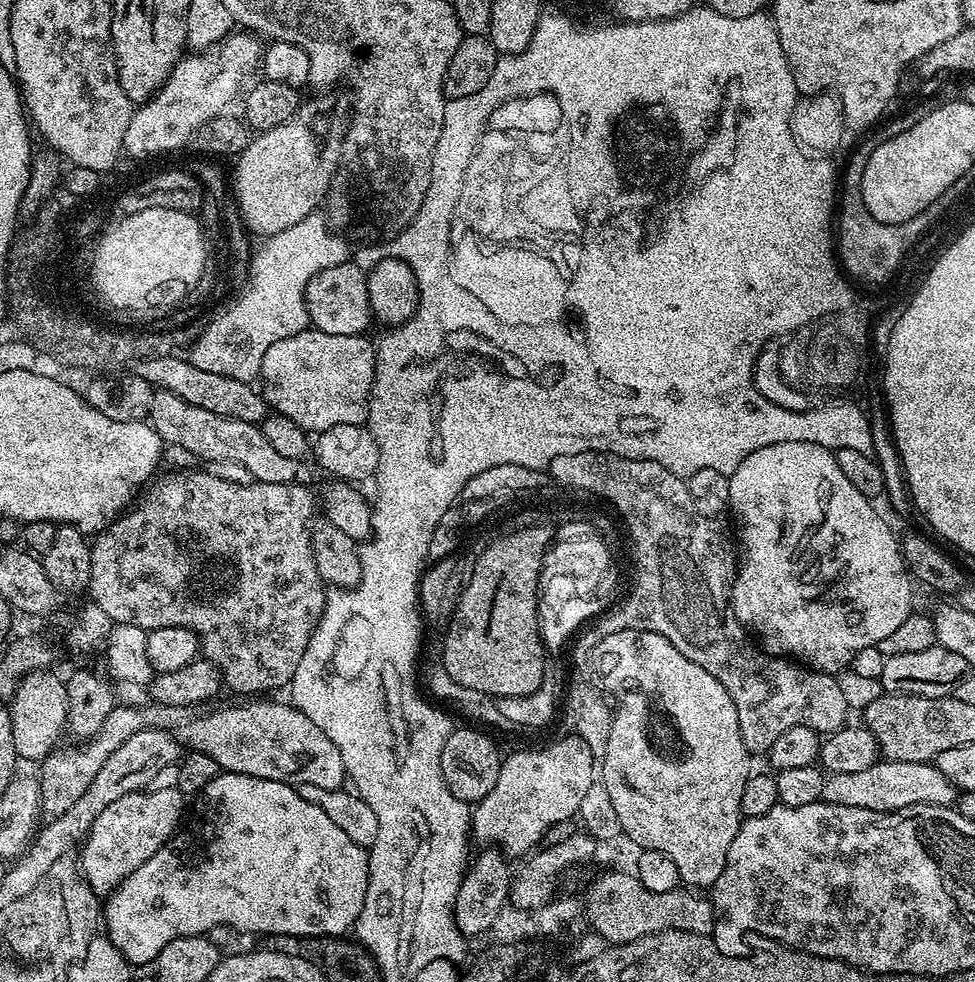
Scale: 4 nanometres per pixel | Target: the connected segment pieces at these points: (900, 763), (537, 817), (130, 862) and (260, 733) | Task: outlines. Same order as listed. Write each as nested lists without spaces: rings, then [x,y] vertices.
[[[885,760],[854,774],[832,774],[822,786],[820,800],[838,806],[858,806],[875,812],[912,810],[921,804],[951,805],[958,792],[933,763],[916,760]]]
[[[577,734],[564,736],[545,748],[507,753],[493,790],[471,809],[471,839],[481,840],[484,846],[499,845],[509,857],[531,853],[555,824],[579,813],[582,798],[594,781],[592,765],[592,750]]]
[[[176,788],[157,792],[128,792],[118,798],[118,802],[110,802],[87,829],[88,841],[80,852],[80,860],[78,859],[78,868],[85,883],[96,894],[111,893],[132,872],[134,865],[149,860],[176,835],[181,827],[180,811],[183,810],[184,803],[185,797]]]
[[[256,698],[251,702],[240,702],[233,708],[222,708],[218,712],[208,712],[205,716],[185,719],[179,725],[179,739],[189,749],[210,754],[224,772],[237,772],[243,776],[253,776],[263,780],[273,780],[293,786],[318,786],[319,788],[338,788],[346,780],[342,754],[334,742],[304,712],[291,703],[279,704],[276,698]]]

